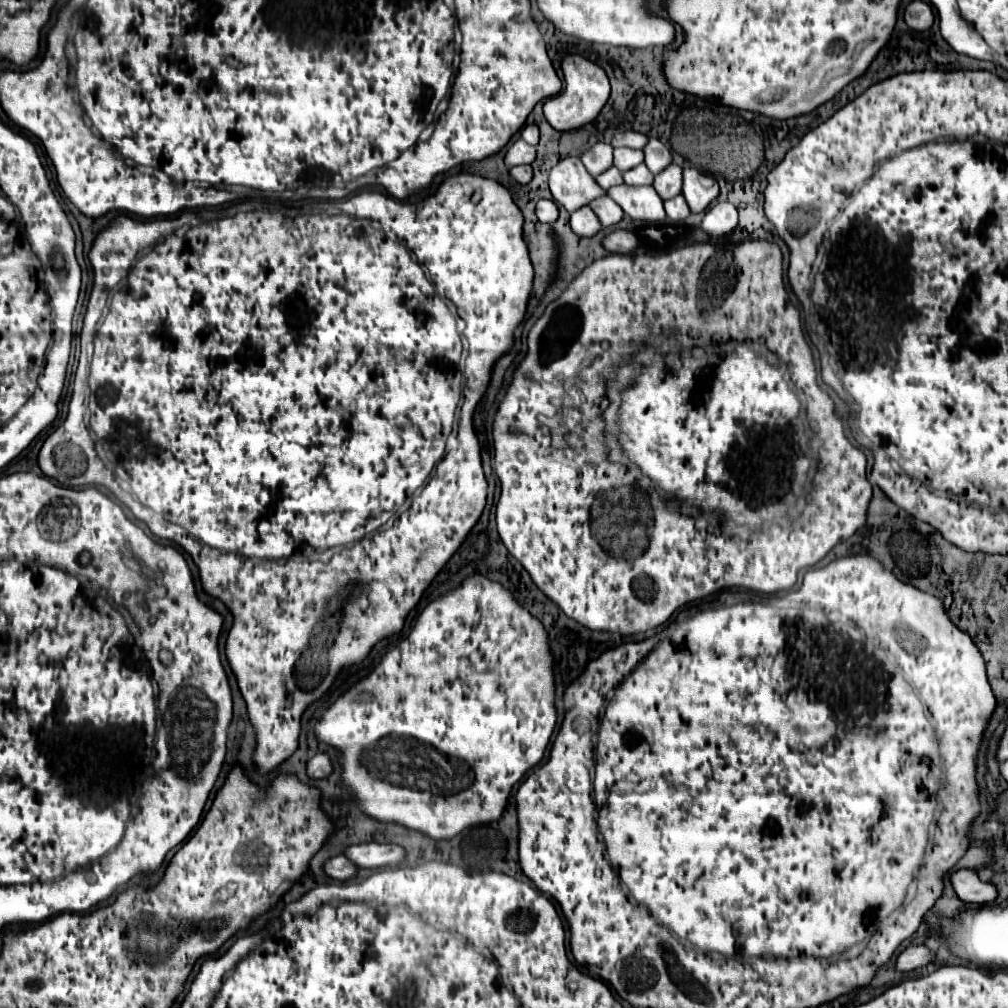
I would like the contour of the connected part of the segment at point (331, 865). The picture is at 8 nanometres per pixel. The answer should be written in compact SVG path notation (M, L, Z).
M337 855L337 857L331 857L331 859L325 861L323 871L325 871L329 877L333 877L333 879L347 881L347 879L351 879L351 877L357 873L357 867L355 867L345 855Z

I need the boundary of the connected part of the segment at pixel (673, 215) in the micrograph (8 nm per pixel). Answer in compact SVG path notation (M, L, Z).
M677 195L673 199L667 199L665 201L665 211L667 211L667 217L671 221L683 221L683 219L687 219L691 215L691 211L689 211L683 195Z

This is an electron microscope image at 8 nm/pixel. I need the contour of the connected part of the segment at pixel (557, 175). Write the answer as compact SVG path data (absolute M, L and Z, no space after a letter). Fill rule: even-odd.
M565 157L551 169L549 189L553 199L567 211L575 211L595 197L605 195L605 191L587 173L579 157Z

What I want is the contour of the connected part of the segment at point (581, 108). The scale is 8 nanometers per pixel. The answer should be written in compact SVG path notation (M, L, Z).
M567 55L561 63L561 69L565 75L565 89L545 101L543 113L553 129L573 131L573 129L583 127L585 123L591 123L601 113L603 105L609 99L611 89L609 89L609 79L607 79L605 71L581 55Z

